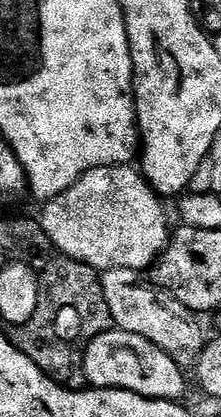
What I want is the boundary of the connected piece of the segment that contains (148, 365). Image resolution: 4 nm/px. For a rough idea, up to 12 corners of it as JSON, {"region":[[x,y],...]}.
{"region":[[118,328],[87,345],[96,390],[182,399],[187,378],[157,344]]}

